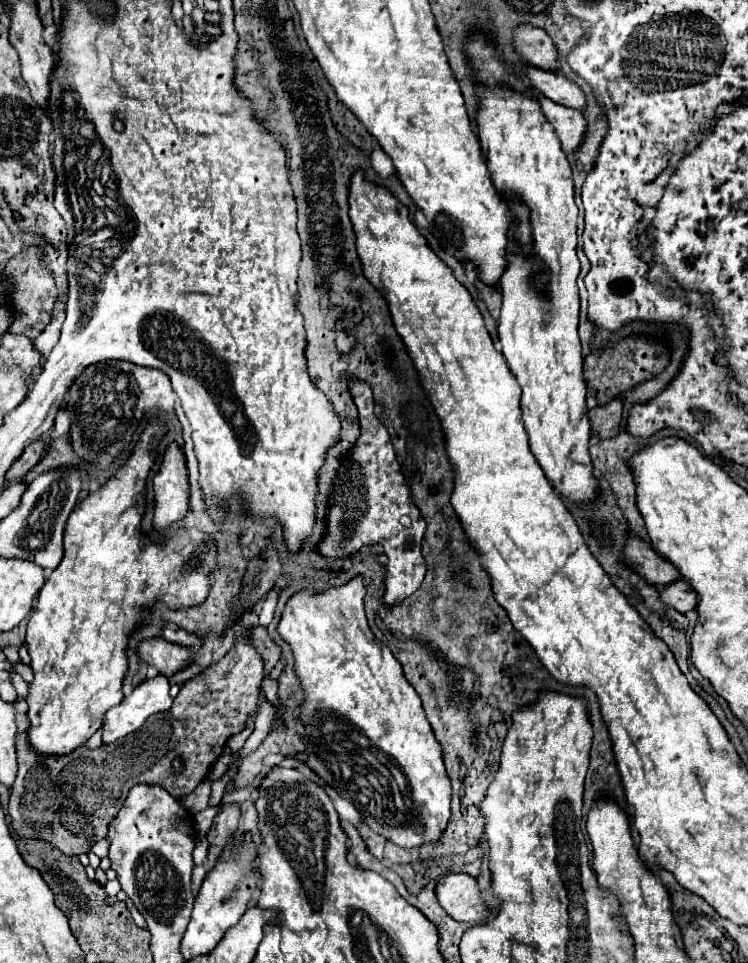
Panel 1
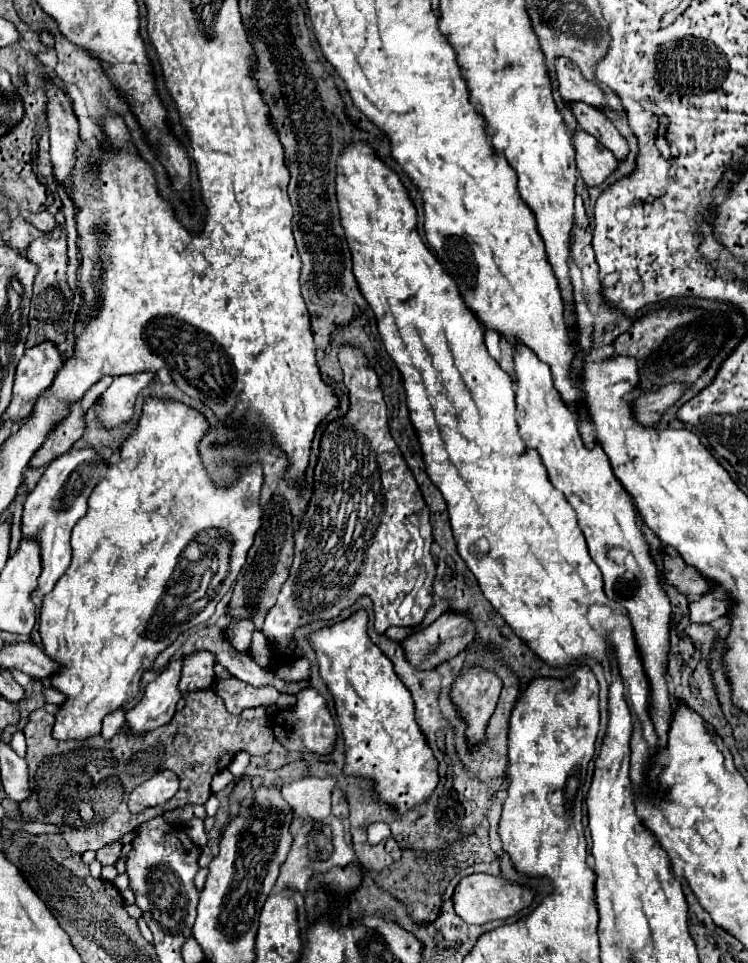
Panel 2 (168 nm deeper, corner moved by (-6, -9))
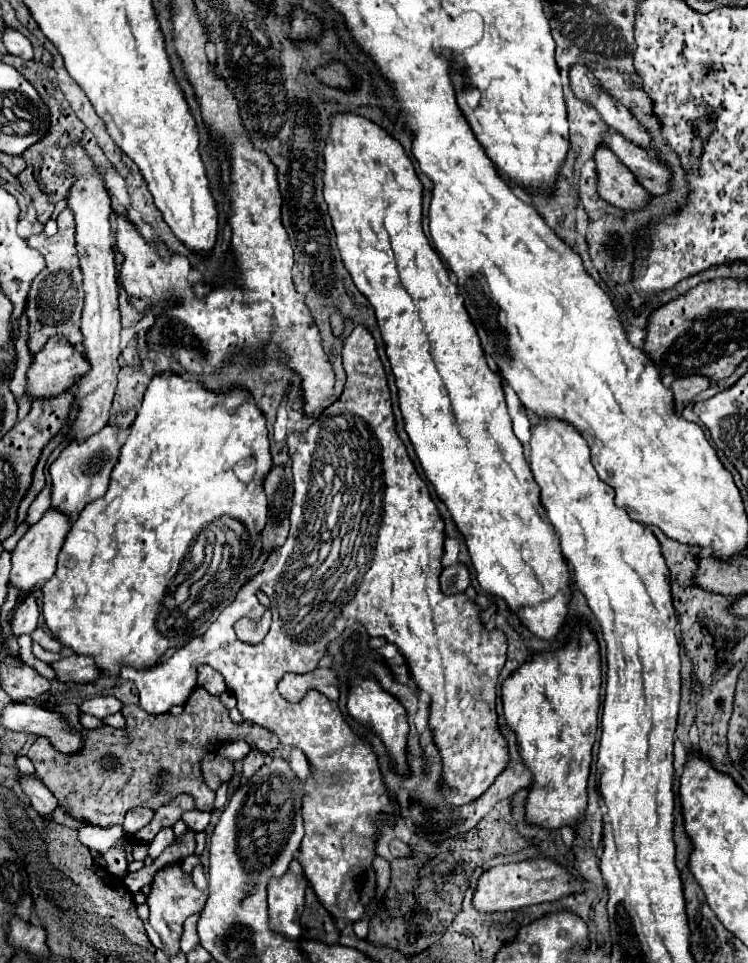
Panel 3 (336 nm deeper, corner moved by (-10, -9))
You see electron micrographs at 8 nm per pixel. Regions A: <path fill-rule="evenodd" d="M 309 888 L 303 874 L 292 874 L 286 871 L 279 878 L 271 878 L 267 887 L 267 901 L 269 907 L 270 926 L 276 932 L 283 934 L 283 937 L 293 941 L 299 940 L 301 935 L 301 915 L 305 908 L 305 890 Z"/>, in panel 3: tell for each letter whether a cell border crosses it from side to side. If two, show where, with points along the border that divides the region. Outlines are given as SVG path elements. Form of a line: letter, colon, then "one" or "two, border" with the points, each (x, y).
A: one

